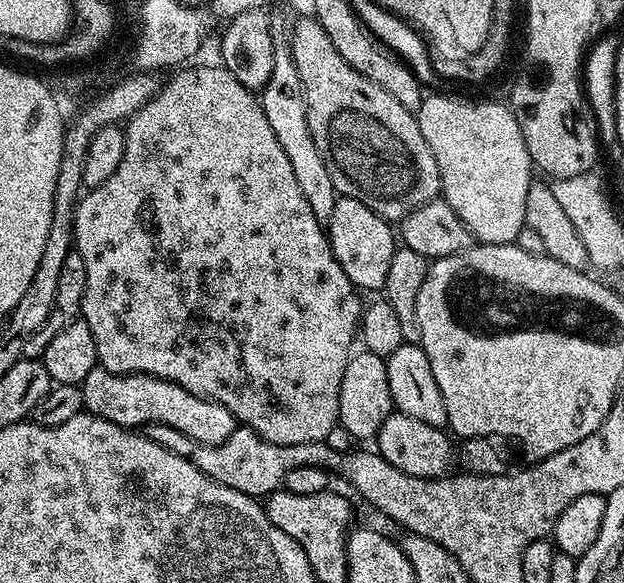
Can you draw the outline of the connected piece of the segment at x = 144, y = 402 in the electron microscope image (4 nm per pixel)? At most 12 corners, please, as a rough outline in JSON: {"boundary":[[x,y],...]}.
{"boundary":[[97,364],[81,385],[86,413],[118,426],[154,422],[216,446],[229,408],[167,378]]}

